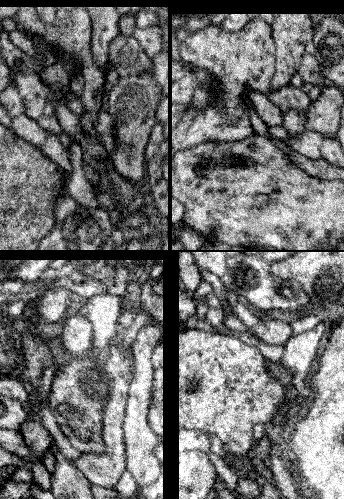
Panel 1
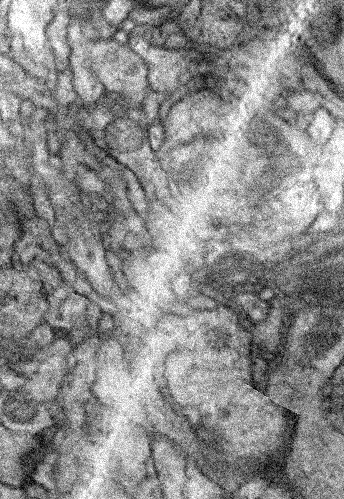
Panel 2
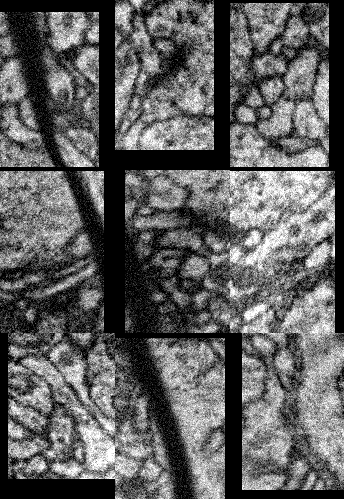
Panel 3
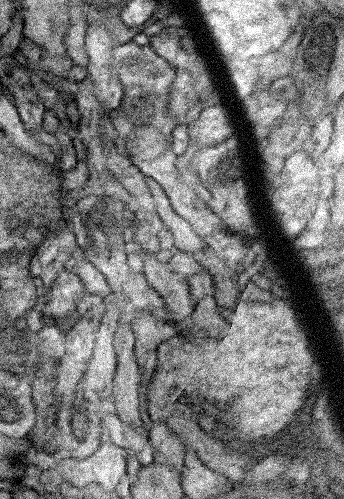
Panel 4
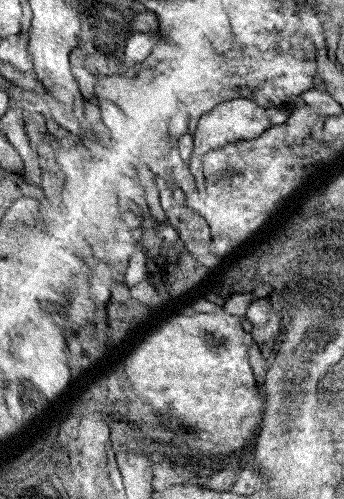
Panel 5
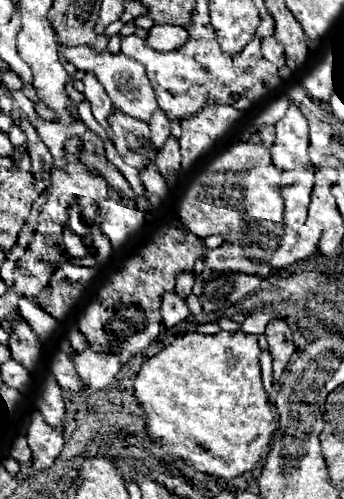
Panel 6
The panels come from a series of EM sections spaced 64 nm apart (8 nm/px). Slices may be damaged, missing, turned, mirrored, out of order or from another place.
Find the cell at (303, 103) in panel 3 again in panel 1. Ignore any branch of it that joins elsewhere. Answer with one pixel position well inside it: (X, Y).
(331, 148)

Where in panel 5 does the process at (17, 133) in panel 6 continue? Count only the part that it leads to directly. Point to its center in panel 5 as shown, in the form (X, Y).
(32, 173)

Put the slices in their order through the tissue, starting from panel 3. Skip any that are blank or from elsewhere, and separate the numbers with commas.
3, 1, 4, 2, 5, 6

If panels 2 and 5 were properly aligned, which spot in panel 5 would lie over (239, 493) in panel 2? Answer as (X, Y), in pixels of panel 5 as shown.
(217, 480)

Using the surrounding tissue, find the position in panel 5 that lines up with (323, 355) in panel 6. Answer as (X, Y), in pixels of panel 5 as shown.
(311, 334)

